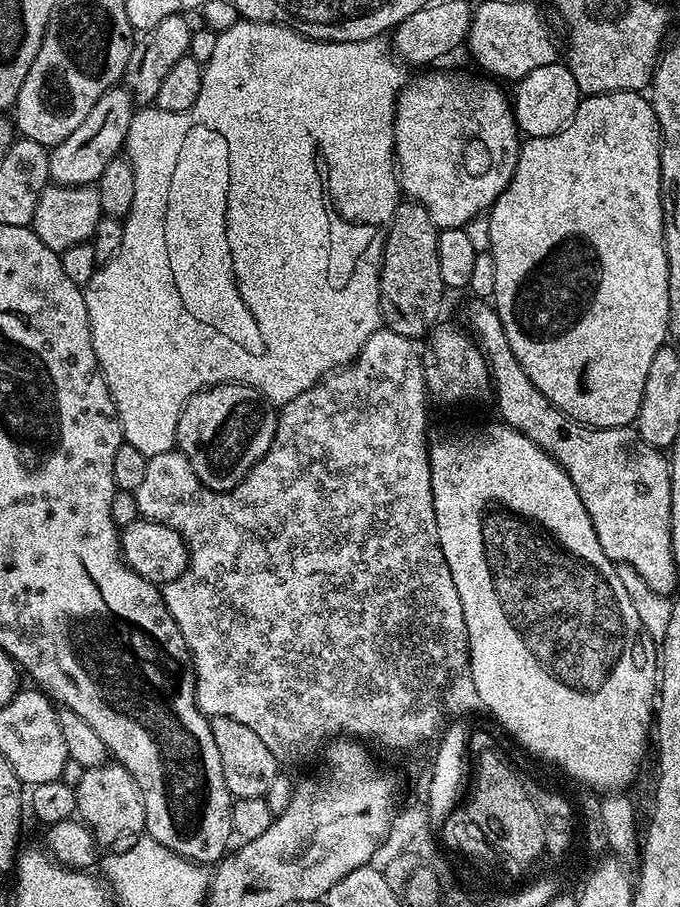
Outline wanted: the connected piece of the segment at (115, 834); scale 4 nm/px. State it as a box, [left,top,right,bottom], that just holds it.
[76,762,146,846]

